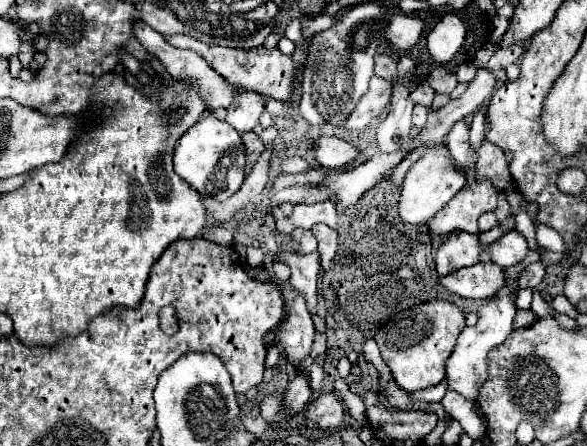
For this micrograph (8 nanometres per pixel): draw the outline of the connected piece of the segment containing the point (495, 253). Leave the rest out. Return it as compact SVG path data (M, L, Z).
M508 231L490 245L490 253L492 253L492 261L498 263L500 267L516 265L528 255L528 243L522 233Z

